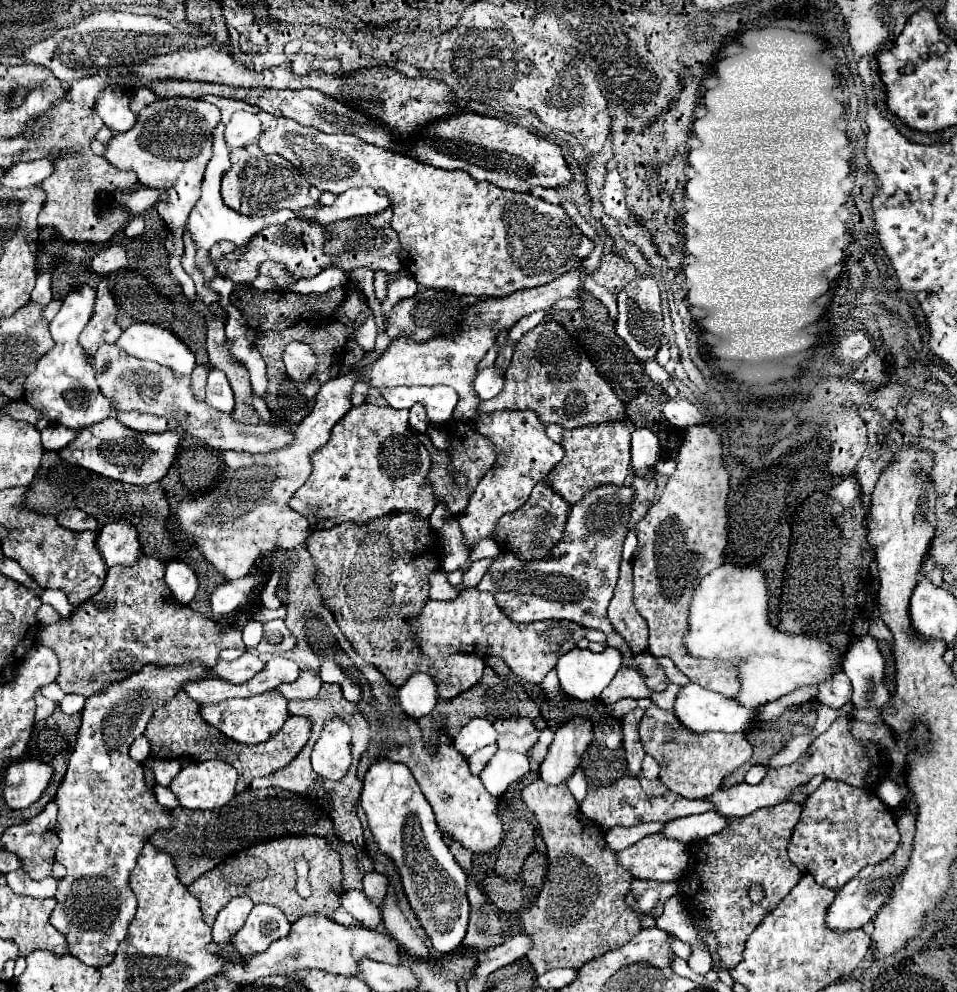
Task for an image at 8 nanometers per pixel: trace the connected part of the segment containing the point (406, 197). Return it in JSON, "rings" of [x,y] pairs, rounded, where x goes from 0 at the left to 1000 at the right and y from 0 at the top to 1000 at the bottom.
{"rings":[[[287,118],[287,128],[279,130],[273,138],[271,138],[271,148],[275,154],[289,154],[294,158],[298,158],[300,162],[304,162],[308,168],[312,168],[315,172],[321,172],[325,174],[325,186],[335,191],[335,193],[346,193],[350,197],[363,193],[363,191],[369,191],[369,189],[390,189],[390,191],[400,191],[406,199],[409,199],[409,207],[411,207],[411,225],[413,227],[413,233],[419,241],[419,265],[421,269],[434,277],[436,285],[442,287],[442,289],[457,289],[457,291],[473,291],[478,297],[494,297],[494,299],[503,299],[503,297],[509,297],[509,299],[530,299],[538,293],[546,293],[546,291],[557,291],[557,289],[563,289],[563,287],[572,287],[580,281],[584,281],[586,277],[590,277],[592,273],[597,273],[599,269],[605,269],[609,261],[613,261],[613,257],[622,251],[622,245],[611,239],[607,235],[607,231],[597,223],[597,219],[590,215],[590,211],[586,207],[578,207],[578,205],[572,205],[563,199],[557,199],[553,195],[538,195],[534,191],[521,191],[519,186],[513,186],[511,182],[496,182],[490,174],[486,172],[467,172],[467,170],[461,170],[461,168],[452,168],[452,166],[446,166],[446,164],[438,164],[421,154],[411,154],[406,150],[398,150],[398,148],[392,148],[392,146],[386,146],[381,142],[377,142],[375,138],[371,136],[358,136],[358,134],[338,134],[329,128],[315,128],[312,124],[300,120],[300,118]]]}

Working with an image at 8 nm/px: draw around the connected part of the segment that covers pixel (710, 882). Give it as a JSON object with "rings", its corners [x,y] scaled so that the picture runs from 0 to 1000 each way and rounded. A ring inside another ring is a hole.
{"rings":[[[820,807],[797,814],[778,824],[764,824],[764,832],[735,848],[720,852],[722,864],[716,884],[720,898],[716,910],[726,936],[741,936],[751,947],[751,967],[758,977],[768,975],[776,967],[778,949],[789,934],[814,912],[814,908],[834,890],[837,879],[822,864],[822,850],[837,822],[837,811]],[[793,890],[799,898],[795,910],[783,906],[783,894]]]}

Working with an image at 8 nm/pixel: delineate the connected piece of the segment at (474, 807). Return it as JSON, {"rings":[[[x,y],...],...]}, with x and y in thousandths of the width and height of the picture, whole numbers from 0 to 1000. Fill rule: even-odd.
{"rings":[[[421,725],[423,733],[427,735],[429,749],[417,751],[411,757],[406,757],[406,765],[423,769],[432,775],[432,781],[446,803],[446,807],[452,814],[452,820],[457,824],[459,836],[471,846],[480,848],[484,854],[488,854],[494,860],[509,860],[515,858],[526,844],[526,832],[519,824],[519,803],[515,803],[503,789],[501,783],[494,783],[488,771],[488,765],[475,757],[475,753],[467,747],[467,743],[450,743],[448,749],[442,747],[438,739],[438,731],[432,725]],[[457,753],[457,759],[452,755]]]}

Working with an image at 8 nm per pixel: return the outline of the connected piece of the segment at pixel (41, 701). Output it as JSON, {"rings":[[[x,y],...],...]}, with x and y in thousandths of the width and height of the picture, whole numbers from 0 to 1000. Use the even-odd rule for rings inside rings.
{"rings":[[[37,701],[37,707],[39,707],[39,719],[37,719],[37,729],[41,729],[41,727],[47,727],[49,723],[53,723],[55,721],[55,717],[60,715],[60,709],[57,707],[51,707],[51,705],[47,705],[45,701]]]}

